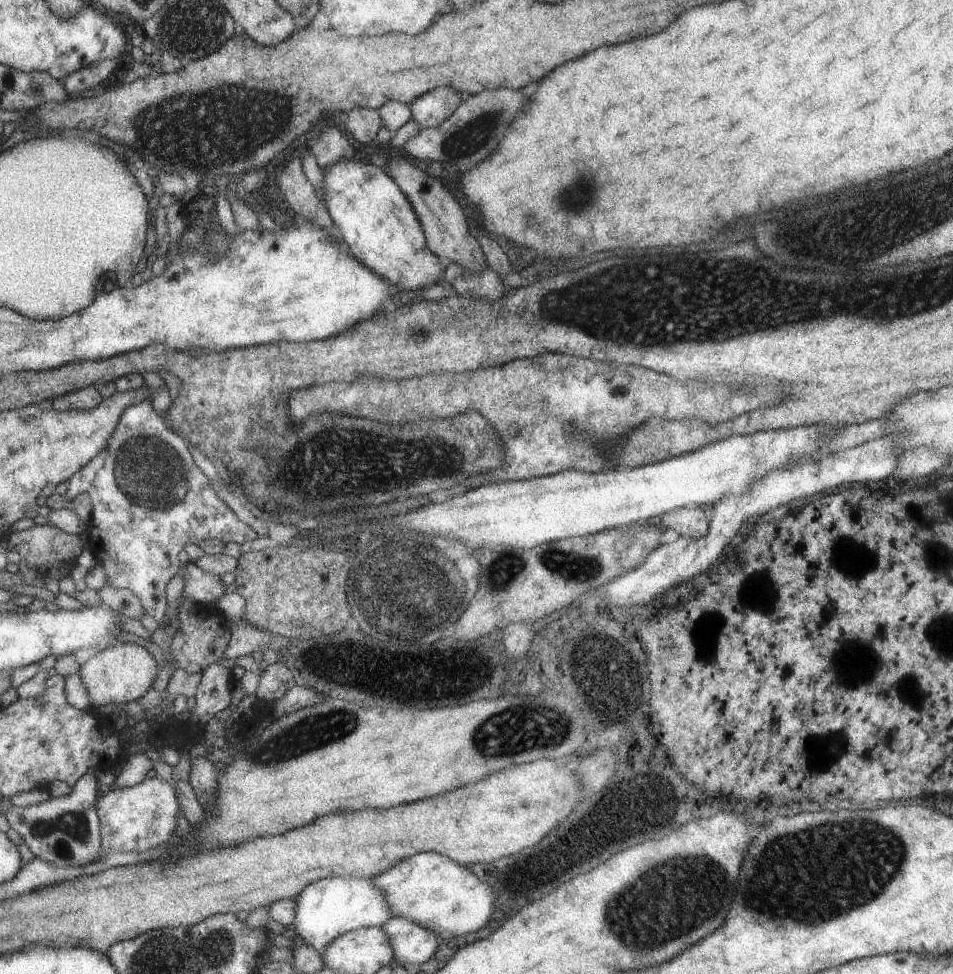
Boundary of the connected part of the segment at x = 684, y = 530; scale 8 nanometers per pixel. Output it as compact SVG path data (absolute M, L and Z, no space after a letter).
M702 507L674 509L661 514L657 522L664 528L676 531L680 537L703 539L710 530L710 512Z

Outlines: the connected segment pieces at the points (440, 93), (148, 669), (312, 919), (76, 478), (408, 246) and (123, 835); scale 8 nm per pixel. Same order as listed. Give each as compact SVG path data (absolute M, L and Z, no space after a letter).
M450 86L430 90L428 94L420 96L411 103L412 120L418 124L420 131L436 128L456 112L462 101L462 94Z
M127 642L114 647L105 646L92 652L90 658L80 666L78 674L92 706L105 706L128 704L138 700L154 684L158 670L160 666L148 650L137 643Z
M344 876L344 878L317 880L308 884L299 896L294 898L294 902L296 902L296 914L294 914L294 924L289 929L290 934L293 937L303 938L306 946L312 946L316 950L320 950L321 946L328 946L337 936L360 928L380 927L392 917L392 910L388 906L384 892L374 886L372 878Z
M146 398L124 408L116 430L108 438L108 446L100 450L86 466L82 466L82 470L78 470L67 483L66 498L72 500L80 493L90 495L93 510L86 547L95 554L99 565L104 568L105 585L134 592L140 598L146 613L158 623L165 619L169 608L166 586L182 567L178 556L188 542L216 538L225 545L228 542L236 542L244 547L249 544L258 545L258 534L218 497L206 474L194 463L188 445L181 436L172 432L152 407L151 400Z
M356 159L342 160L330 164L326 170L323 170L323 175L324 204L340 229L342 242L356 260L374 274L378 274L380 278L384 278L386 282L390 282L390 286L396 290L415 291L419 288L431 288L433 285L437 286L439 280L444 279L446 263L428 248L422 223L414 212L412 204L394 179L382 168Z
M160 778L144 779L142 782L132 786L122 788L111 788L106 794L96 800L96 810L100 819L102 848L105 852L100 857L105 856L109 851L118 852L142 852L160 846L162 842L169 842L171 835L175 834L178 826L178 818L182 814L182 808L176 796L176 790L172 783Z

